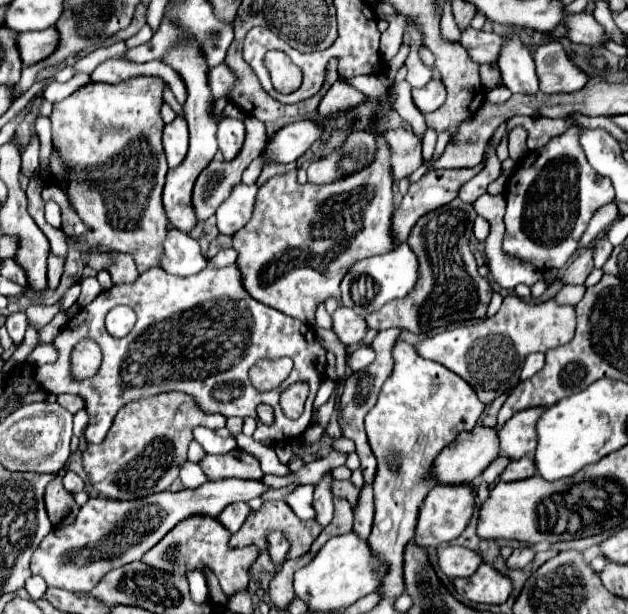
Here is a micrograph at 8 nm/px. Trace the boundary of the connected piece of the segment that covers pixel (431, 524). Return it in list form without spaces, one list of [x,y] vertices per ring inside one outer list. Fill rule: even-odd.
[[[471,485],[469,487],[433,487],[427,493],[425,503],[419,509],[413,541],[417,545],[429,549],[429,547],[439,547],[439,545],[445,545],[445,543],[457,539],[463,533],[463,529],[467,527],[467,523],[473,515],[473,509],[475,509],[475,499],[473,499],[471,489],[473,489]]]

